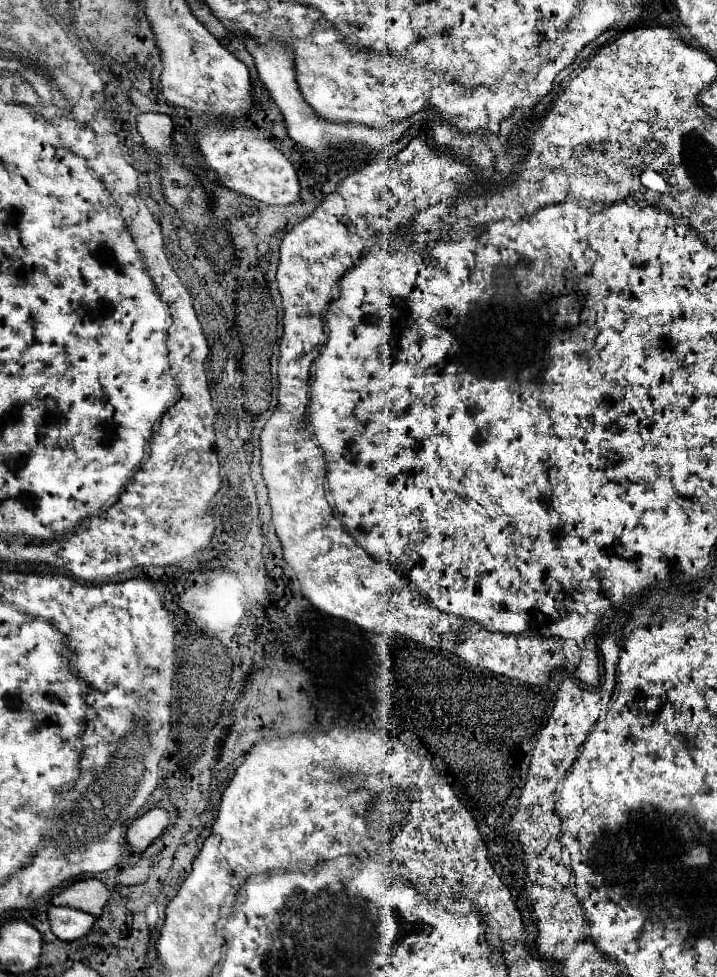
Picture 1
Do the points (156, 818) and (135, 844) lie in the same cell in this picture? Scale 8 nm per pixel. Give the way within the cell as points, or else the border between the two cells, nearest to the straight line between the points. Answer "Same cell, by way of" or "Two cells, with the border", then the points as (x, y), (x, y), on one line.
Same cell, by way of (143, 829)

